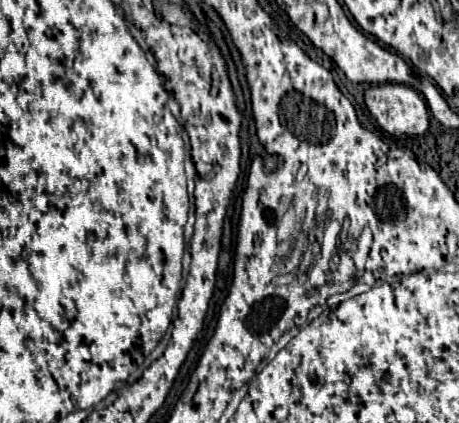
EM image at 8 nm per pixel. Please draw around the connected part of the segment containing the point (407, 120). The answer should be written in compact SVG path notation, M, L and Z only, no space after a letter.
M385 83L371 87L365 93L365 103L381 129L391 135L421 135L429 127L423 97L407 85Z

